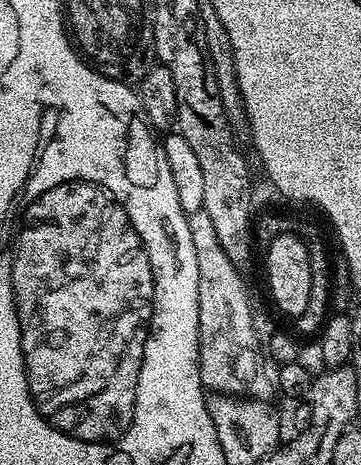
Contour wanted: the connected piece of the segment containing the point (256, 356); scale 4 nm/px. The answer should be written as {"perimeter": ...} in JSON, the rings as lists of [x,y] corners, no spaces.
{"perimeter":[[[193,212],[187,221],[197,253],[199,372],[203,375],[203,387],[215,394],[270,401],[273,380],[267,377],[264,353],[255,349],[258,344],[260,347],[261,340],[255,337],[255,316],[251,313],[251,296],[243,281],[244,273],[221,250],[209,214]]]}

